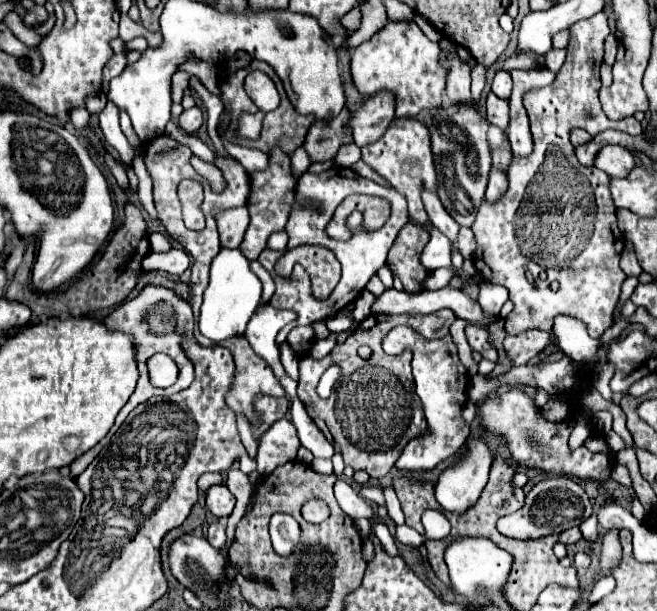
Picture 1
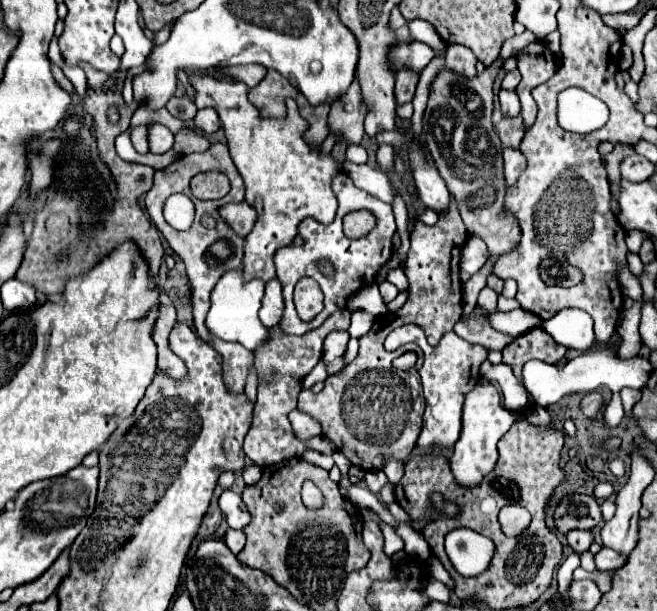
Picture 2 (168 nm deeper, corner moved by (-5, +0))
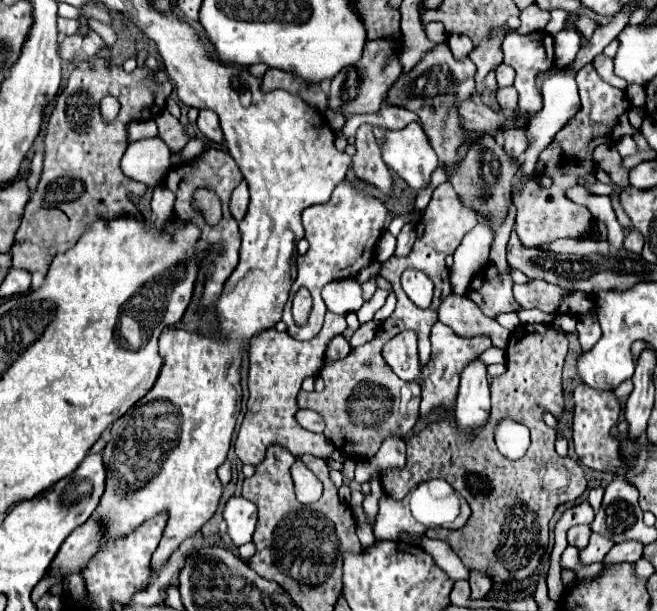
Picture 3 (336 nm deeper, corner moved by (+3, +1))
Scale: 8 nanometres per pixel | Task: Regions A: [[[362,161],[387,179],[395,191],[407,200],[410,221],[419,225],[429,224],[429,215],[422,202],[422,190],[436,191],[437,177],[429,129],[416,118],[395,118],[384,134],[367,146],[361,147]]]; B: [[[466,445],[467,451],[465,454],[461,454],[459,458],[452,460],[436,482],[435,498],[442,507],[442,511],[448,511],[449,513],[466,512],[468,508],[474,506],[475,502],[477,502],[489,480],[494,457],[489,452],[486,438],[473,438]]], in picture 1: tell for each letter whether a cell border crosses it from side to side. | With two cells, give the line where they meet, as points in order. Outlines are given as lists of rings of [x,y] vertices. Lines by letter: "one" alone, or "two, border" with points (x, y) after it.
A: one
B: one

